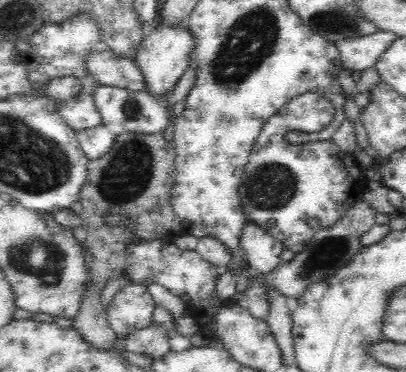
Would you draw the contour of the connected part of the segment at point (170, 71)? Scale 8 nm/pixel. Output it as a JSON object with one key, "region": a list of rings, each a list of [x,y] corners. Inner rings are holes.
{"region":[[[157,24],[150,34],[144,36],[132,59],[144,80],[143,90],[156,100],[166,99],[168,93],[174,91],[174,87],[178,85],[178,81],[184,75],[192,50],[193,39],[185,27],[166,27]]]}

